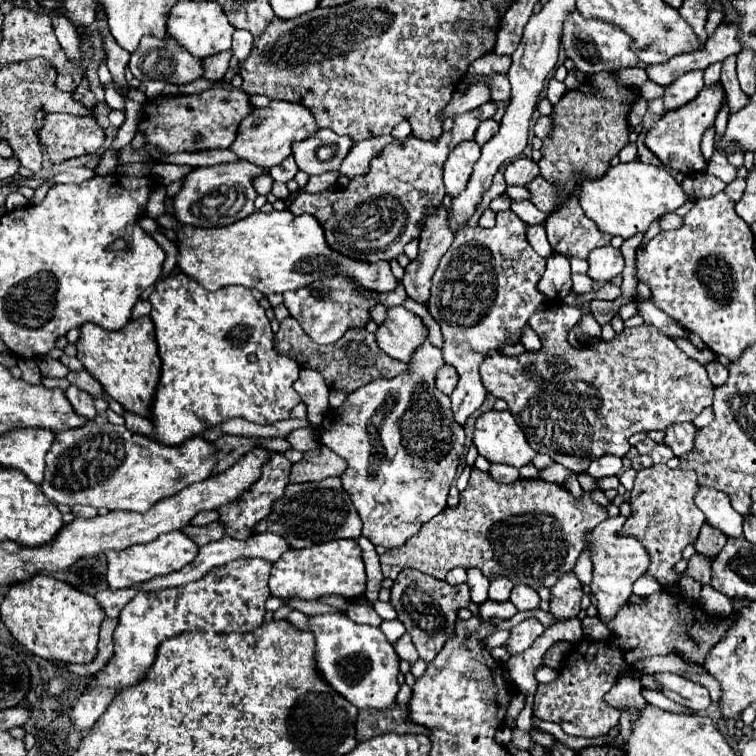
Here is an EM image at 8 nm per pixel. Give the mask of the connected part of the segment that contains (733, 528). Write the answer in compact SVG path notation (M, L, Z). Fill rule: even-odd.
M699 485L699 491L695 493L695 505L705 513L707 523L713 525L715 529L725 533L727 537L743 537L743 531L741 531L743 515L739 515L731 507L723 491Z

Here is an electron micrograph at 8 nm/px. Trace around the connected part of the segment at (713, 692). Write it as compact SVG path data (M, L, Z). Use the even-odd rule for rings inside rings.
M686 673L682 676L705 687L709 691L710 697L713 702L719 701L719 697L721 697L721 686L719 685L718 681L711 677L711 675L695 675Z

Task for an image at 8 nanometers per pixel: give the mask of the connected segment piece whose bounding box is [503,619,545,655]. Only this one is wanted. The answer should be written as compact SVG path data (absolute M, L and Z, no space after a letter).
M525 619L511 629L511 635L503 647L509 651L509 655L519 655L529 649L543 631L545 627L537 619Z

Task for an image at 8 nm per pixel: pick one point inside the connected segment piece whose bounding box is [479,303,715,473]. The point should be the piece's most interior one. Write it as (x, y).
(573, 404)

